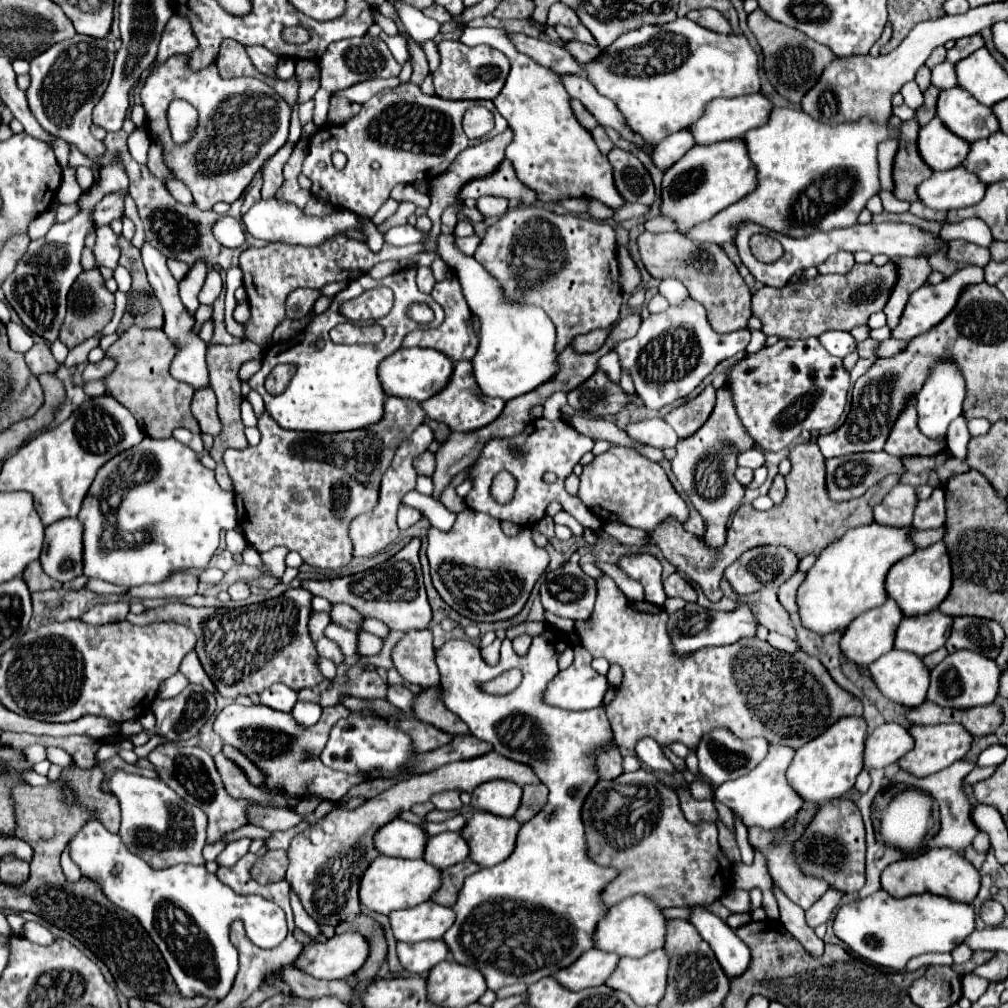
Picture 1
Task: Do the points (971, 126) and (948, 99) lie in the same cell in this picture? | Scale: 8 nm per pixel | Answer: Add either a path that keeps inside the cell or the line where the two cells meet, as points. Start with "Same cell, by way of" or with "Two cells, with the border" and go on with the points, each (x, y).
Same cell, by way of (959, 115)

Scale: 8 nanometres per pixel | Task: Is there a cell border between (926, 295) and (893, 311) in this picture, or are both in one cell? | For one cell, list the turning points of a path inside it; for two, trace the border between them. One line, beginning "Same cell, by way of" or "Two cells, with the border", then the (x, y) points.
Two cells, with the border (892, 331), (897, 328), (910, 295), (927, 283)

